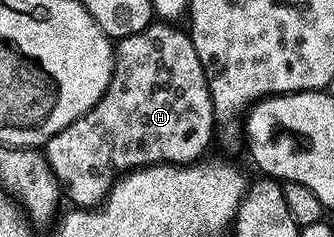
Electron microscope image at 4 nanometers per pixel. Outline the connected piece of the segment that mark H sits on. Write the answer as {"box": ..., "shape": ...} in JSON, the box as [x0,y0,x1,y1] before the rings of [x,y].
{"box":[42,23,214,207],"shape":[[[153,23],[148,25],[142,31],[138,31],[138,35],[130,35],[129,37],[121,37],[115,42],[114,52],[116,54],[116,62],[114,63],[114,71],[110,79],[110,87],[106,87],[106,91],[102,95],[102,99],[98,99],[98,103],[94,103],[94,107],[90,111],[86,111],[86,115],[82,115],[78,119],[74,119],[74,123],[70,123],[70,127],[66,127],[62,131],[58,131],[58,135],[54,135],[48,144],[43,146],[42,152],[47,157],[50,167],[54,171],[56,181],[59,183],[63,196],[72,200],[71,204],[76,207],[95,207],[108,196],[112,190],[114,182],[121,175],[141,168],[145,165],[158,165],[167,163],[170,165],[190,165],[205,156],[204,153],[208,149],[208,144],[214,141],[214,122],[212,120],[212,100],[210,99],[210,91],[206,83],[206,75],[202,71],[202,63],[198,59],[198,51],[194,51],[194,43],[191,36],[183,28],[177,27],[172,23]]]}

